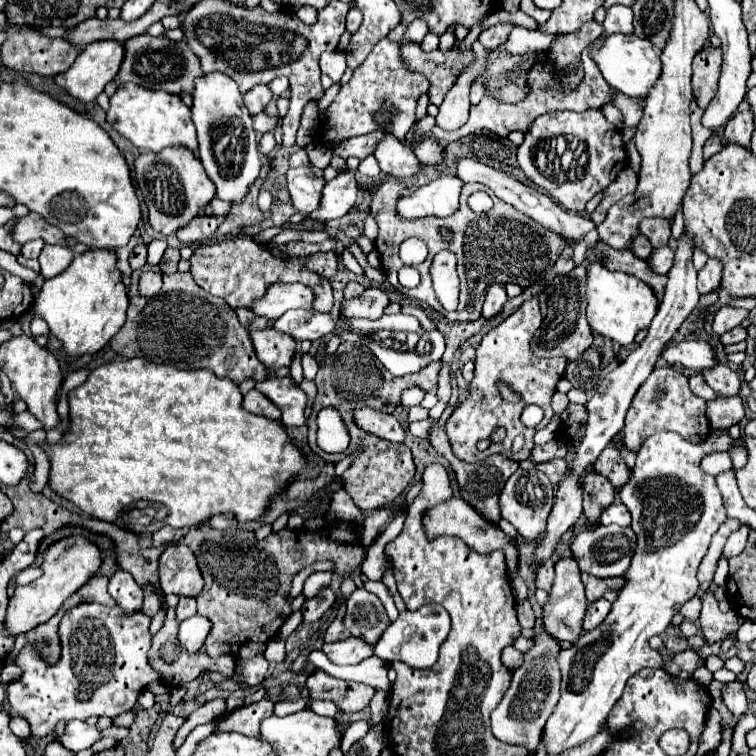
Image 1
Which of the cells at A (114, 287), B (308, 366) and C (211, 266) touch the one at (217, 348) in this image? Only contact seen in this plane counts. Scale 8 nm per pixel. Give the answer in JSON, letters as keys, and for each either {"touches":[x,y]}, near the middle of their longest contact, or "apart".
{"A":{"touches":[126,317]},"B":"apart","C":{"touches":[209,292]}}

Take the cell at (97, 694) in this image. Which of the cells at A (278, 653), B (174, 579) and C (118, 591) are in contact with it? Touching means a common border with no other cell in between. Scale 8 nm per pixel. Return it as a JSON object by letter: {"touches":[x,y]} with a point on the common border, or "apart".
{"A":"apart","B":"apart","C":{"touches":[126,615]}}

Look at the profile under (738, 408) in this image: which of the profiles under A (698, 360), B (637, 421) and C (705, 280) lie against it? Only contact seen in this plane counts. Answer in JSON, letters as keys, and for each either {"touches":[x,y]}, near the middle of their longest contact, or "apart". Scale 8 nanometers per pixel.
{"A":"apart","B":{"touches":[707,416]},"C":"apart"}

